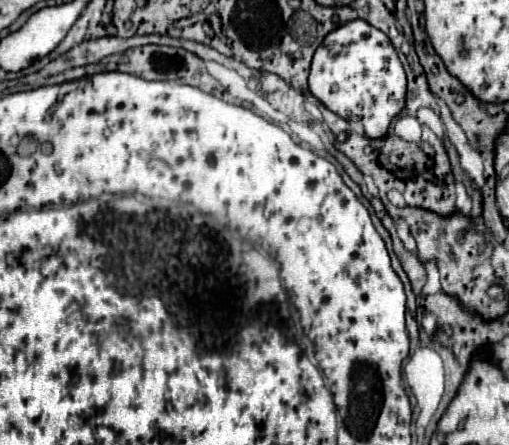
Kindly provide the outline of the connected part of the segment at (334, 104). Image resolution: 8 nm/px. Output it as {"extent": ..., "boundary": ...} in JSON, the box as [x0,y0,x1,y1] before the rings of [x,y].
{"extent":[310,19,406,139],"boundary":[[[354,19],[330,31],[314,53],[310,93],[346,121],[360,121],[368,139],[384,139],[390,123],[406,107],[406,75],[390,39],[370,23]]]}

